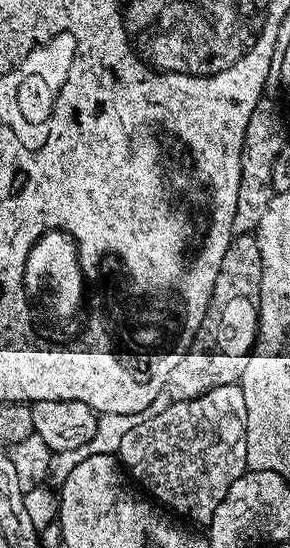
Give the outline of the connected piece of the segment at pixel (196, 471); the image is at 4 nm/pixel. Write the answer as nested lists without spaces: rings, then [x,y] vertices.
[[[237,383],[218,386],[191,400],[175,400],[175,404],[168,405],[163,412],[158,412],[155,416],[147,415],[142,418],[147,420],[134,422],[139,424],[132,425],[119,438],[116,456],[129,479],[134,479],[140,487],[147,488],[142,490],[149,493],[163,509],[171,508],[172,511],[187,516],[194,524],[209,526],[212,514],[216,514],[216,508],[220,506],[220,502],[224,502],[228,490],[232,490],[232,482],[236,482],[236,478],[240,478],[248,470],[244,390],[241,383]]]

